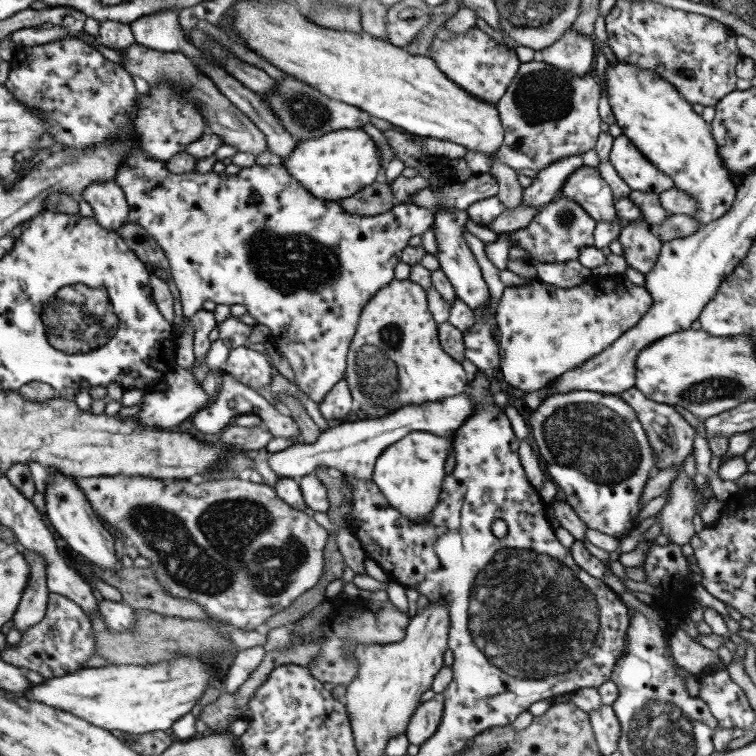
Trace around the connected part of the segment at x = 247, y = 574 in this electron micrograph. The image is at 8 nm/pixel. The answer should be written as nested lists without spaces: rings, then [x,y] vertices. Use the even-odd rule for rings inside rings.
[[[95,476],[90,478],[80,477],[78,486],[82,488],[94,512],[98,513],[103,522],[114,528],[116,534],[126,540],[138,550],[139,556],[150,561],[151,570],[155,571],[156,579],[163,584],[165,592],[175,598],[186,598],[204,607],[210,619],[226,622],[232,627],[256,631],[263,629],[263,623],[274,614],[291,606],[302,594],[312,591],[320,582],[325,573],[325,549],[328,542],[328,531],[314,521],[314,517],[304,511],[294,509],[288,503],[278,498],[276,491],[266,484],[254,483],[240,478],[222,478],[222,480],[209,480],[203,482],[188,479],[160,479],[144,478],[144,476]]]

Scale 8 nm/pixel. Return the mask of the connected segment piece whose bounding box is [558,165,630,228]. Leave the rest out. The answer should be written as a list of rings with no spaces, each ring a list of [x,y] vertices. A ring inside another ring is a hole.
[[[582,165],[568,177],[558,195],[574,199],[574,202],[580,204],[597,224],[602,221],[613,221],[620,228],[630,224],[618,218],[612,189],[597,168]]]

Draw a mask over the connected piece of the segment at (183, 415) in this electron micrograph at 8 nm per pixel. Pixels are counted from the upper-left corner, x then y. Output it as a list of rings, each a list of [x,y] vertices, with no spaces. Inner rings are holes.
[[[177,366],[174,371],[168,373],[164,380],[167,381],[167,388],[156,392],[146,392],[140,403],[140,411],[135,415],[136,422],[144,428],[152,430],[169,430],[182,424],[187,418],[190,419],[195,413],[210,404],[208,395],[202,385],[196,382],[194,374],[190,369]]]

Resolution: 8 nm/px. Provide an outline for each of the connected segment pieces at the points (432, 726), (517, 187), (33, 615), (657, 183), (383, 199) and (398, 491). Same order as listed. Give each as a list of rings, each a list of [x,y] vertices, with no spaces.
[[[436,693],[436,696],[428,702],[420,703],[412,713],[412,718],[406,729],[406,737],[410,744],[423,745],[440,726],[444,710],[444,696]]]
[[[496,155],[491,158],[492,165],[489,173],[498,180],[498,198],[508,210],[512,210],[522,201],[524,187],[518,181],[517,171],[502,163]]]
[[[38,552],[23,553],[26,560],[29,576],[20,605],[16,609],[14,628],[20,632],[35,626],[47,612],[49,591],[47,588],[47,561]]]
[[[624,134],[612,139],[610,161],[631,190],[658,195],[674,187],[674,179],[658,170]]]
[[[376,180],[356,194],[342,199],[338,204],[347,214],[368,217],[388,212],[397,201],[389,184]]]
[[[415,431],[382,451],[376,461],[372,480],[378,485],[392,507],[414,523],[430,519],[438,503],[442,481],[446,477],[445,464],[448,452],[453,450],[453,437],[442,438],[430,432]]]

